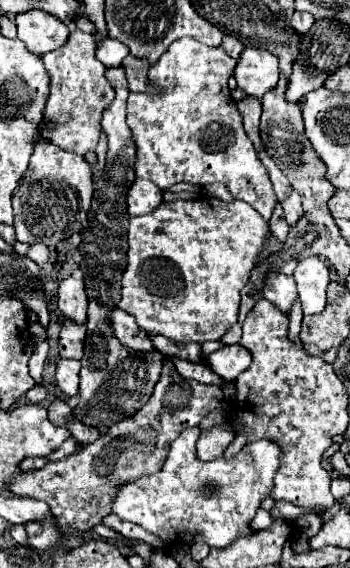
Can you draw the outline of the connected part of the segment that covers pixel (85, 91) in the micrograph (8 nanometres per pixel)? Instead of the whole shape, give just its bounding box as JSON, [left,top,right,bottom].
[41,30,115,156]

